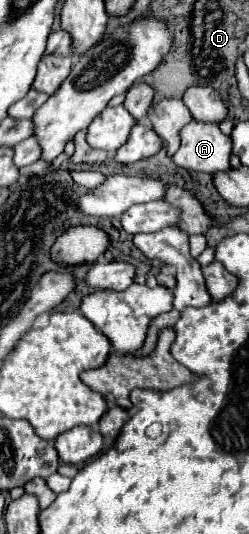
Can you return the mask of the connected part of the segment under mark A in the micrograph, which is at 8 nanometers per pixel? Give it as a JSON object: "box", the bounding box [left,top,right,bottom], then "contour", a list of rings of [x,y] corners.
{"box":[172,120,232,172],"contour":[[[192,120],[180,132],[182,144],[172,156],[174,164],[192,172],[226,172],[230,170],[232,138],[222,134],[216,124]]]}

